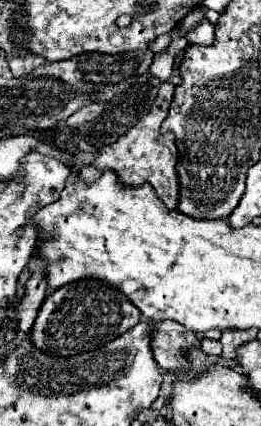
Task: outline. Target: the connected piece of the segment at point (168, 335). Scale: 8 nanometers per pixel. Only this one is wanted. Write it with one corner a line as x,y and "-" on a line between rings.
150,322
150,338
154,360
164,370
186,370
188,364
184,360
184,350
200,346
196,334
188,332
178,322

